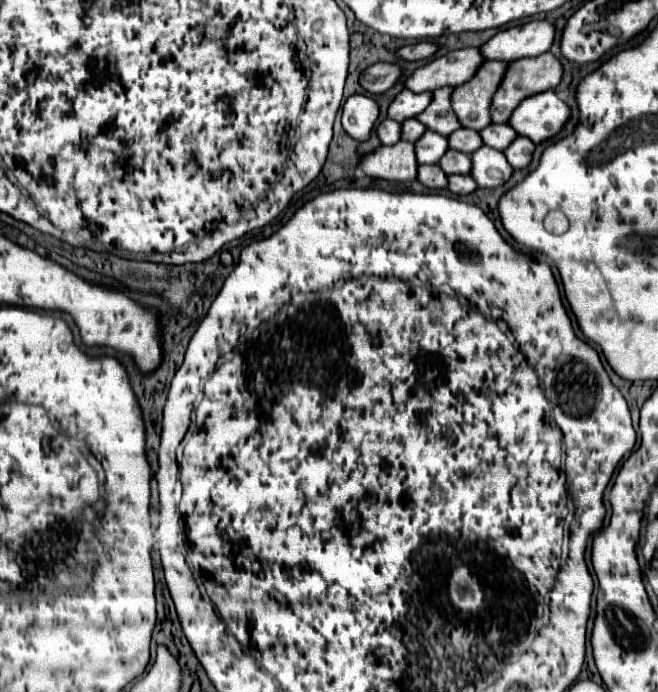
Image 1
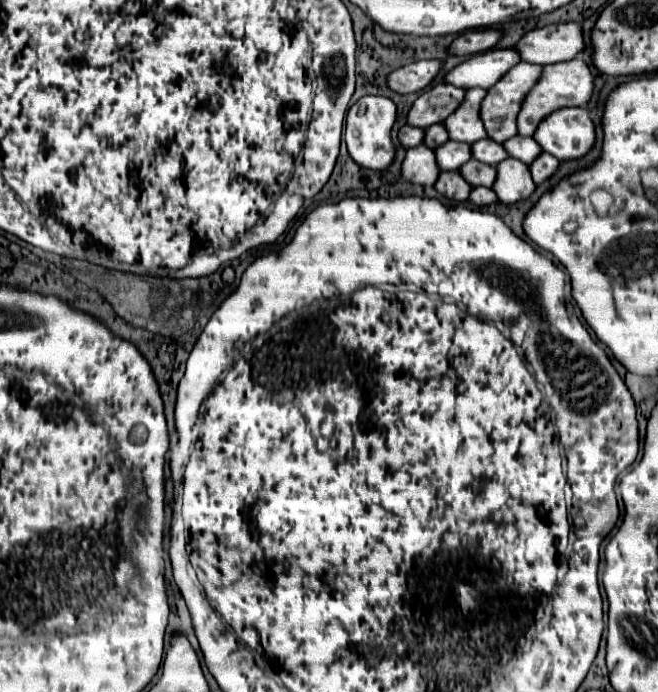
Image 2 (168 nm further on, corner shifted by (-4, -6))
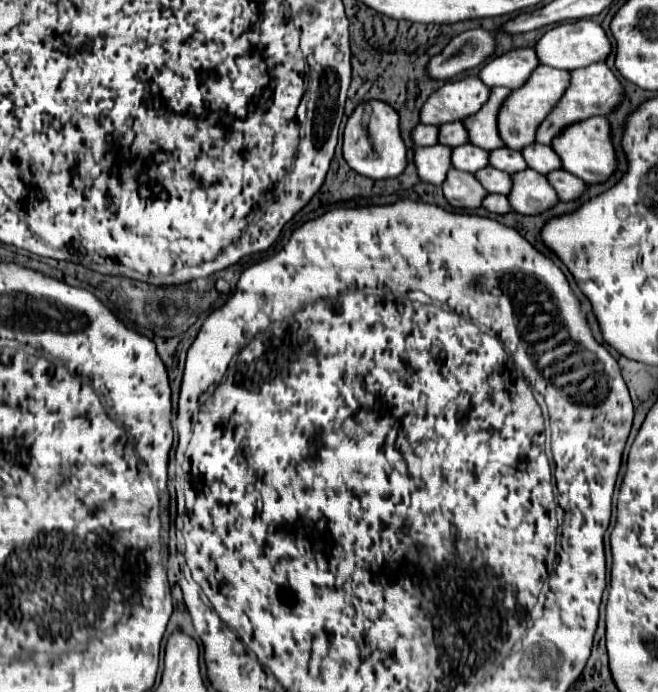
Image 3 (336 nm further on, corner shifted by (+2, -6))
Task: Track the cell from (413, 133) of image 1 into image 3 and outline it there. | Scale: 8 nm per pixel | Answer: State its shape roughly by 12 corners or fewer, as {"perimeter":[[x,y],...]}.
{"perimeter":[[445,123],[439,143],[459,147],[469,143],[463,123]]}

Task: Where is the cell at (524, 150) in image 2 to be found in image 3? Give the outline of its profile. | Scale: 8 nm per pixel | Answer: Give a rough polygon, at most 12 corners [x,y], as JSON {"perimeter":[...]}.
{"perimeter":[[539,143],[523,149],[527,165],[541,175],[561,169],[551,147]]}

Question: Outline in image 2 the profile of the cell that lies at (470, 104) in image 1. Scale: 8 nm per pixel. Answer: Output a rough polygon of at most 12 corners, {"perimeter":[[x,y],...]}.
{"perimeter":[[513,65],[481,101],[487,137],[517,135],[517,107],[541,67]]}

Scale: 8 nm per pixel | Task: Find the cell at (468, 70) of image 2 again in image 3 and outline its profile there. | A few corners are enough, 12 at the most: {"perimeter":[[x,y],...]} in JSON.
{"perimeter":[[513,49],[483,65],[489,87],[519,89],[541,63],[535,49]]}

